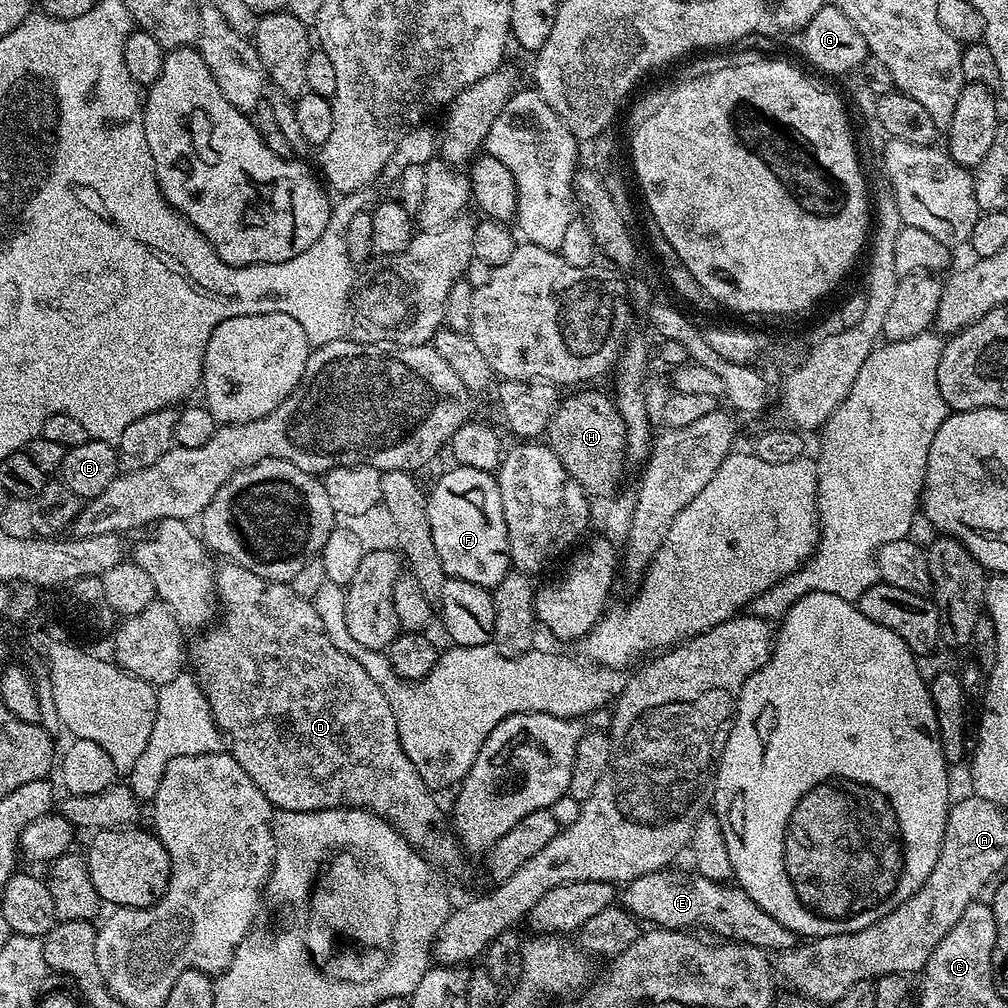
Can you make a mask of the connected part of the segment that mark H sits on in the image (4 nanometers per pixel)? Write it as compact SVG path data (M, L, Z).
M588 390L573 391L576 393L574 393L573 396L569 398L569 400L567 397L567 399L565 399L563 401L563 403L561 403L560 407L557 408L556 413L554 413L554 415L552 415L552 421L550 421L548 424L548 431L546 433L546 443L549 448L552 448L554 450L554 454L558 454L558 462L562 462L562 466L566 466L566 470L570 474L570 478L574 478L574 482L578 482L578 486L582 486L584 488L584 491L588 493L589 497L596 498L596 496L608 496L608 495L609 495L608 497L611 497L613 494L616 494L616 493L611 494L611 492L618 491L620 488L620 483L622 483L624 480L624 464L626 465L626 449L624 446L624 443L626 442L626 426L622 422L622 414L616 408L616 401L615 401L615 399L613 399L613 397L611 395L603 396L603 394L600 392L584 392L584 391L588 391Z

